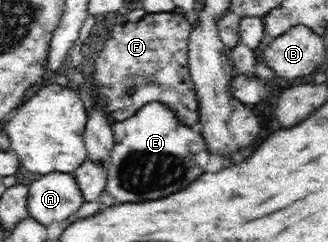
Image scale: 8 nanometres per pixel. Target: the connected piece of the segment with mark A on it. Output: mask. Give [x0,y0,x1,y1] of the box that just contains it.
[26,172,84,226]

